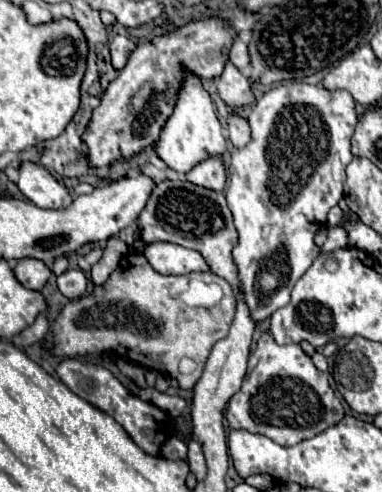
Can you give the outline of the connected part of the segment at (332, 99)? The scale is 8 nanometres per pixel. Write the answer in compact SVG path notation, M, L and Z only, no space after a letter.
M279 85L267 91L251 109L251 141L243 149L233 149L229 165L229 185L225 191L229 209L239 231L239 243L233 259L239 267L241 289L251 309L251 317L259 323L275 309L287 305L291 289L319 255L313 243L319 231L317 219L325 219L331 207L343 199L345 169L353 159L351 135L357 123L355 101L347 91L327 91L321 85Z

